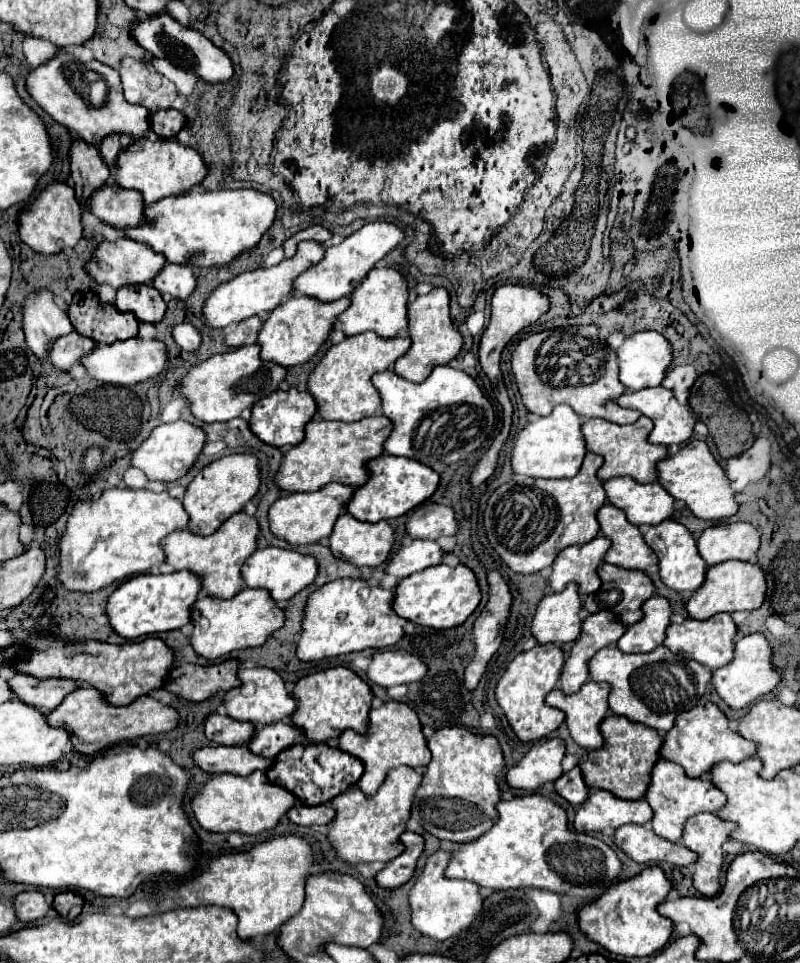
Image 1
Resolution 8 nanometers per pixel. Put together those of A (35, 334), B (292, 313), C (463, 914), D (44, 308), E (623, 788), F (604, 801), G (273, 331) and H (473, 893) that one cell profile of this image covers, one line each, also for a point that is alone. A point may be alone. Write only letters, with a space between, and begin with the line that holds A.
A D
B G
C H
E
F

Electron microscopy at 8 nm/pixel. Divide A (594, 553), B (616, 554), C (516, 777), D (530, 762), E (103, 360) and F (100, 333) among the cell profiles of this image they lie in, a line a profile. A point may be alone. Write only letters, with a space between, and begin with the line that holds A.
A
B
C D
E
F

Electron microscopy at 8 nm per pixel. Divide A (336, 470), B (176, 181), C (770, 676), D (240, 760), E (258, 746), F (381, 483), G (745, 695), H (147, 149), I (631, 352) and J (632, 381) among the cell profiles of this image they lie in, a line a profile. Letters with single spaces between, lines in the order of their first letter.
A
B H
C G
D
E
F
I J

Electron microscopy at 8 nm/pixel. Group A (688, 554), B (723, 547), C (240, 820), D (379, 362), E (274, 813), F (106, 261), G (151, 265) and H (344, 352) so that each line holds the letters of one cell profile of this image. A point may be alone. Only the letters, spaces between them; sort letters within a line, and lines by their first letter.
A
B
C E
D H
F G

